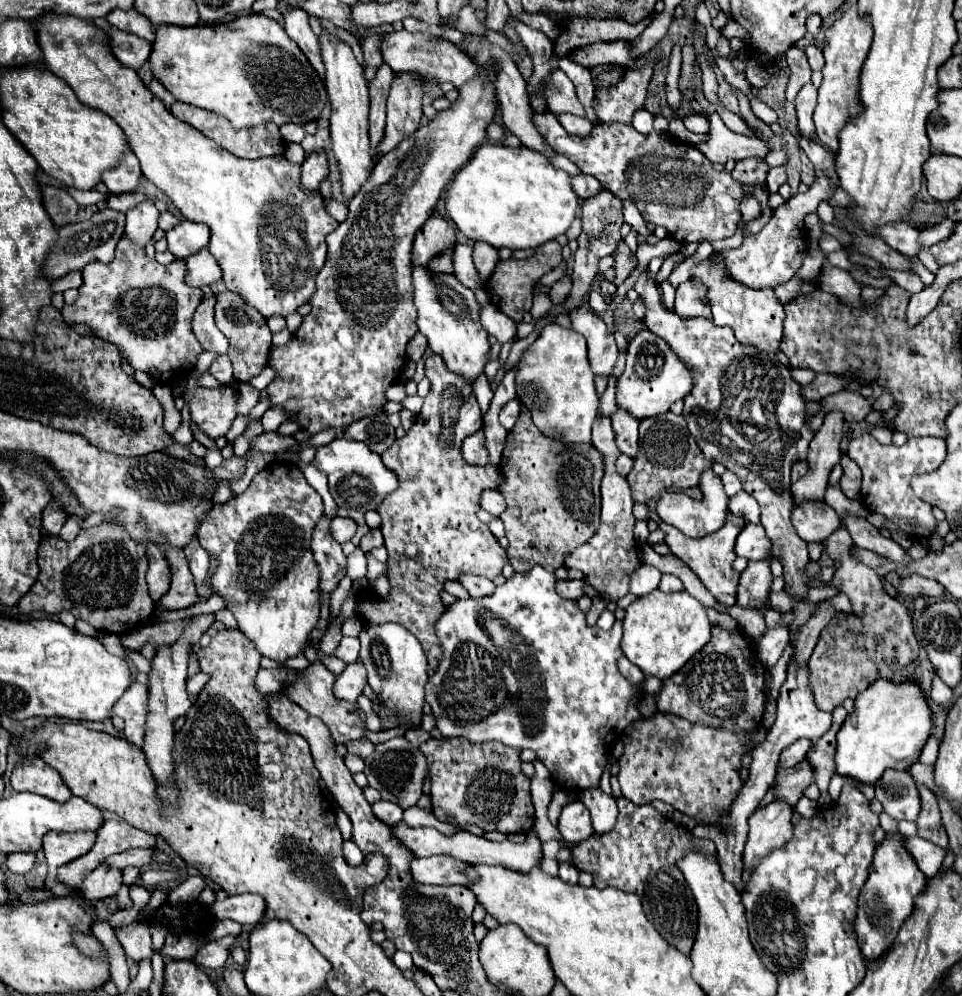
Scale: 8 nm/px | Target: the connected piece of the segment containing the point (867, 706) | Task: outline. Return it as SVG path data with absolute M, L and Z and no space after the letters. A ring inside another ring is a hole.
M874 681L860 697L854 701L854 711L846 717L844 725L838 731L838 751L836 751L836 773L854 777L862 783L874 783L882 777L886 769L908 769L918 757L920 751L930 737L932 731L932 711L928 707L928 699L920 689L920 681L902 681L894 685L894 681Z

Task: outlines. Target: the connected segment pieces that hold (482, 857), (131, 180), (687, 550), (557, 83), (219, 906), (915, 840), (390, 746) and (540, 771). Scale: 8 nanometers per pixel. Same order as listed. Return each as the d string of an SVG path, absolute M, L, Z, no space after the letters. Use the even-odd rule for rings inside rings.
M404 821L400 825L392 825L392 835L406 845L408 851L412 851L416 857L430 857L430 855L448 855L452 859L464 861L464 863L486 863L486 865L502 865L518 873L528 873L532 867L540 865L542 861L542 843L536 835L528 835L524 843L512 843L502 841L494 843L484 837L476 837L468 831L458 831L454 835L442 835L440 831L432 827L408 827Z
M128 151L116 169L110 169L108 173L104 173L104 185L108 187L110 193L130 193L136 189L140 177L142 177L142 171L140 171L138 159L132 151Z
M653 498L648 501L648 509L649 509L649 519L652 521L656 521L658 523L658 527L666 533L666 545L670 547L670 551L672 551L672 555L676 555L678 559L682 559L696 575L698 575L698 579L704 583L704 587L716 597L716 601L720 603L720 605L736 605L736 587L738 587L738 577L740 577L740 573L736 573L734 569L732 569L732 561L736 559L736 555L734 555L734 543L736 543L736 537L738 537L738 533L742 531L742 527L744 527L744 521L740 519L740 517L736 517L736 515L732 515L732 513L728 513L728 521L724 523L724 527L720 529L720 531L716 531L716 533L712 533L712 535L706 535L706 537L700 537L700 539L690 539L690 537L686 537L682 531L678 531L676 527L672 527L672 525L668 525L668 523L664 523L662 521L656 511L657 499Z
M554 69L554 73L546 81L546 99L548 99L548 107L554 115L572 113L578 117L586 117L584 105L576 97L574 83L560 69Z
M242 893L230 895L224 901L216 901L212 905L212 915L216 919L232 919L242 925L256 925L266 909L266 901L260 895Z
M912 837L912 839L906 839L906 849L916 859L920 871L928 879L932 879L940 871L944 855L946 855L946 851L942 847L932 845L932 843L924 841L922 837Z
M394 737L384 743L378 743L374 747L372 757L366 757L364 763L366 763L364 775L368 779L368 785L380 791L382 799L398 803L402 809L416 805L416 801L422 795L422 785L428 773L426 757L418 747L412 747L404 737Z
M534 761L534 767L536 767L536 775L532 779L532 801L534 803L550 803L552 789L554 789L552 777L542 761Z

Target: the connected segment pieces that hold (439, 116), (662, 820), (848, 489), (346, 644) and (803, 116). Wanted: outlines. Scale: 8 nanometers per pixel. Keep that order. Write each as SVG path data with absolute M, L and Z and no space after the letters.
M492 65L480 69L464 89L458 89L458 99L446 111L438 111L426 127L420 127L378 161L360 193L348 203L348 219L326 237L328 261L316 277L310 315L304 317L300 329L286 345L272 347L268 355L268 365L278 371L278 377L266 387L272 405L282 405L288 411L288 419L312 435L336 427L336 437L342 437L352 421L380 413L382 403L386 403L384 391L404 369L406 343L418 331L412 301L412 241L454 173L472 157L472 151L484 143L486 127L496 117L496 89L492 89L492 81L488 81L486 73L492 73Z
M620 797L618 809L620 813L616 827L610 833L588 837L588 841L570 847L574 865L580 871L584 869L590 873L594 877L594 887L598 889L614 887L620 891L636 893L642 901L648 921L652 921L656 931L666 937L670 945L688 955L696 937L698 913L692 891L688 889L686 881L682 881L676 861L684 857L688 849L716 853L716 847L708 839L696 839L691 831L682 825L675 825L669 817L660 815L652 805L634 805L632 801Z
M846 454L841 455L840 465L842 465L842 469L844 469L844 475L842 475L842 479L840 479L842 493L844 493L848 499L858 499L858 495L860 495L860 483L862 483L860 467Z
M342 637L340 645L334 651L334 657L342 659L344 663L356 663L358 659L358 651L360 651L360 641L352 639L352 637Z
M812 83L804 85L800 89L800 93L796 95L796 115L798 115L798 127L804 135L812 135L814 133L814 123L812 123L812 115L816 109L816 87Z

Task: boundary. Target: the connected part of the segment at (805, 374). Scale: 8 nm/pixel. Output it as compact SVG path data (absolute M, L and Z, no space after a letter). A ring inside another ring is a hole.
M792 368L790 372L792 378L801 386L811 383L816 376L816 373L814 371L808 369Z

